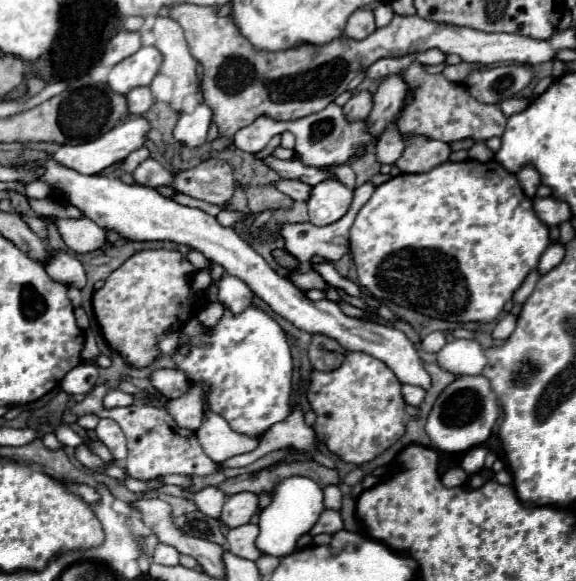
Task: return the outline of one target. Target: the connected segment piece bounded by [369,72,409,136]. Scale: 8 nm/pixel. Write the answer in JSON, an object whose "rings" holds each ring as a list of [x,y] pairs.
{"rings":[[[403,72],[383,78],[373,96],[373,110],[369,114],[369,128],[375,136],[379,136],[389,124],[389,120],[399,112],[407,90],[409,86],[407,80],[403,78]]]}

